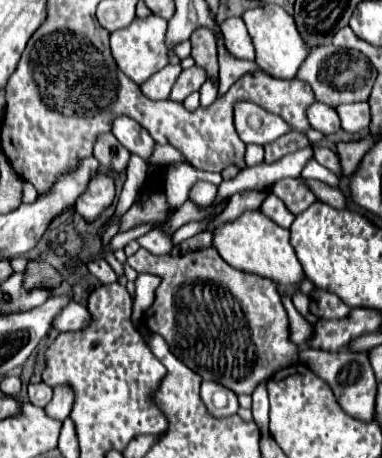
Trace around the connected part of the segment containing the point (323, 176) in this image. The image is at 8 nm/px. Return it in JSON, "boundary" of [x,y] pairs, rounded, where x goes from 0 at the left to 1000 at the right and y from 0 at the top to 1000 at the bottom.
{"boundary":[[[812,349],[812,354],[796,362],[791,384],[796,384],[796,389],[827,389],[827,393],[843,393],[843,397],[874,406],[874,410],[885,410],[885,402],[890,402],[890,389],[874,384],[874,376],[864,376],[859,367],[843,367],[843,358],[832,358],[827,349]]]}

